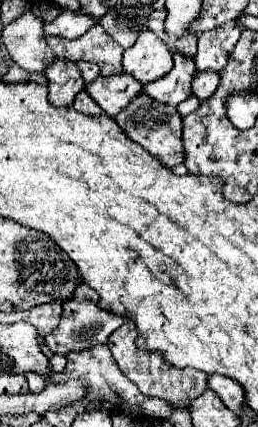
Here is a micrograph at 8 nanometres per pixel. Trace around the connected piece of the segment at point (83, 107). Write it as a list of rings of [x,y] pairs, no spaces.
[[[81,91],[77,95],[73,109],[83,115],[101,115],[101,107],[97,107],[97,103],[93,103],[93,99],[89,99],[89,95],[85,95],[85,91]]]

